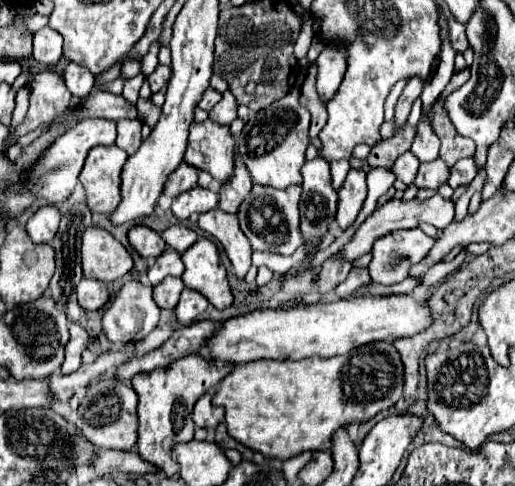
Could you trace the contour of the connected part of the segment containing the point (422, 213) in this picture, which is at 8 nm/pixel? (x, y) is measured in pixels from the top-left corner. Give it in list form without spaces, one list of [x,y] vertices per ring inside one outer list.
[[[439,194],[431,196],[429,200],[411,200],[411,202],[403,202],[403,200],[389,200],[387,204],[383,206],[377,206],[375,212],[371,216],[367,216],[367,220],[355,230],[353,238],[337,252],[333,254],[331,258],[341,258],[341,260],[349,260],[349,262],[355,262],[357,258],[361,258],[363,254],[371,252],[373,250],[373,242],[377,242],[381,236],[393,232],[393,230],[403,230],[403,228],[415,228],[419,222],[427,222],[427,224],[433,224],[437,230],[443,230],[451,224],[453,220],[453,214],[455,214],[455,208],[453,208],[453,200],[445,200],[441,198]]]

